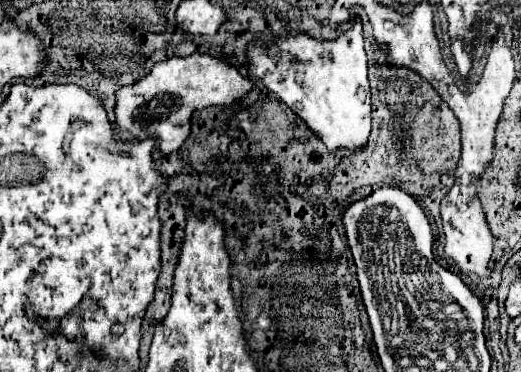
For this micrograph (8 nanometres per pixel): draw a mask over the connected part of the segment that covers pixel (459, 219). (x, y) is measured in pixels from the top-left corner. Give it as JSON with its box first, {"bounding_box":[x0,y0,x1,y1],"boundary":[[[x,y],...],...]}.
{"bounding_box":[440,190,494,278],"boundary":[[[450,190],[442,202],[440,216],[444,222],[444,234],[446,234],[446,244],[444,244],[446,256],[450,260],[454,260],[460,270],[472,272],[472,274],[478,274],[480,278],[484,278],[488,272],[494,236],[488,228],[488,222],[484,218],[478,196],[472,194],[472,190]]]}

